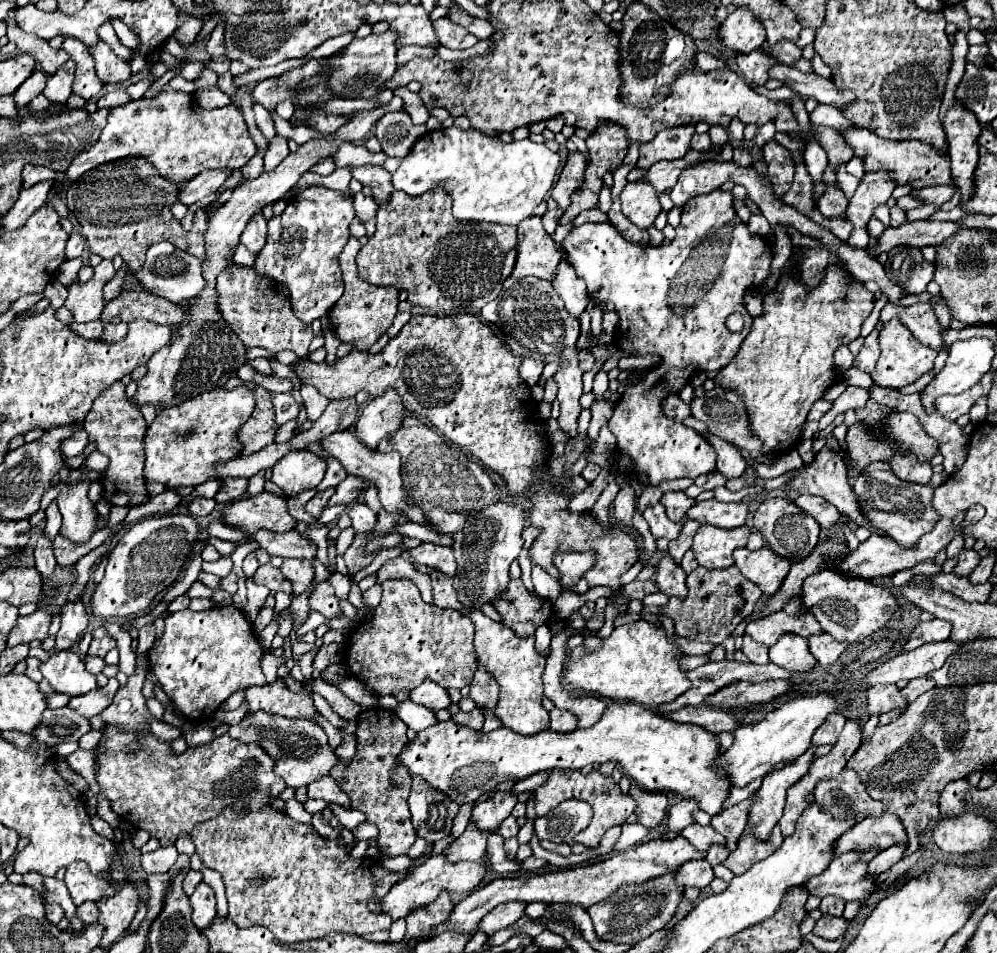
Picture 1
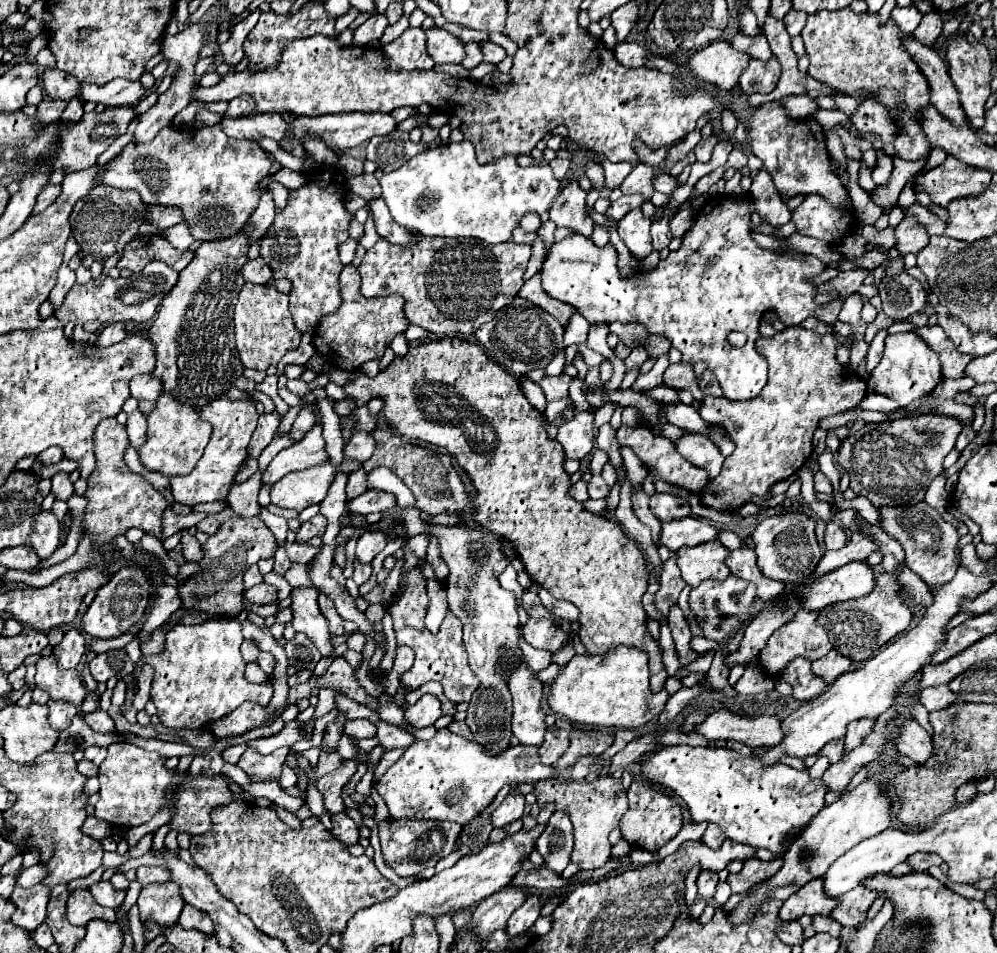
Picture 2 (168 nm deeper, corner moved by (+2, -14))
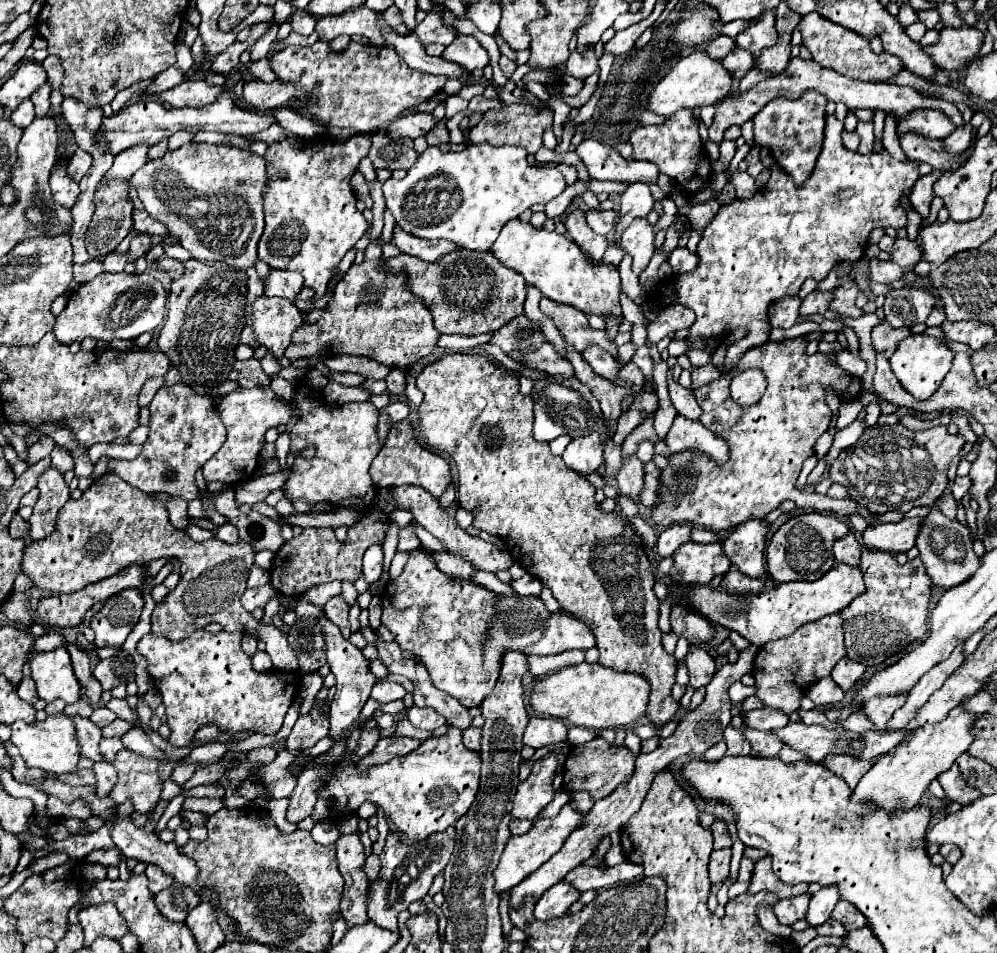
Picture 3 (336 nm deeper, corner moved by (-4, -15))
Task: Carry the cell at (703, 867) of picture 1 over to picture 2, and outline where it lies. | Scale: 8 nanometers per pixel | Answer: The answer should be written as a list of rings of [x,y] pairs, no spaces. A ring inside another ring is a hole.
[[[703,870],[703,874],[699,874],[697,880],[697,888],[699,888],[699,896],[705,900],[713,900],[715,894],[715,886],[719,884],[719,874],[713,870]]]

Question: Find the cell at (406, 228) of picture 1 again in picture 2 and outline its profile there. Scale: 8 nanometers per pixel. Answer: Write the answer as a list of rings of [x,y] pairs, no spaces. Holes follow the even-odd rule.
[[[419,232],[415,236],[419,236],[419,242],[409,248],[391,246],[381,238],[367,250],[359,264],[363,296],[399,294],[405,298],[405,314],[411,324],[441,338],[465,338],[475,334],[485,322],[491,322],[493,314],[509,306],[519,294],[531,246],[515,242],[495,244],[491,258],[491,252],[485,252],[479,244],[465,246],[455,238],[429,238]]]

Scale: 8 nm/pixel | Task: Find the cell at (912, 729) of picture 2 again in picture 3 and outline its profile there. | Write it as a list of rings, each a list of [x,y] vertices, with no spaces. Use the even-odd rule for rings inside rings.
[[[953,763],[953,767],[951,767],[949,771],[945,771],[945,773],[941,773],[937,779],[939,779],[945,795],[947,795],[951,801],[957,801],[957,803],[961,803],[961,805],[967,805],[967,803],[975,801],[977,797],[981,797],[979,791],[971,789],[971,787],[965,783],[965,779],[963,779],[961,769],[959,769],[957,763]]]

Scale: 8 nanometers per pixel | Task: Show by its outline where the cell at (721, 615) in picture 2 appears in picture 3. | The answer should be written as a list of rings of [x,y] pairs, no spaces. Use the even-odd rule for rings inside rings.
[[[731,565],[727,575],[719,583],[719,589],[725,593],[759,593],[763,587],[765,587],[765,581],[743,575],[735,565]]]

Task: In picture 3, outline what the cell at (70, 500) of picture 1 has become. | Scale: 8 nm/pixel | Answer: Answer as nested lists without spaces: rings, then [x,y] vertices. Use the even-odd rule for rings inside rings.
[[[55,447],[55,451],[51,453],[51,461],[53,461],[53,467],[61,473],[67,473],[73,469],[73,457],[67,455],[65,451],[61,451],[59,447]]]

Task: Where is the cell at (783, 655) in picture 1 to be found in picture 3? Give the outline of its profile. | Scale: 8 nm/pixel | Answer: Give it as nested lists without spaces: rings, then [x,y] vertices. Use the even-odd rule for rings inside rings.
[[[823,677],[819,679],[809,691],[807,691],[807,697],[817,705],[817,707],[823,707],[823,705],[835,705],[843,699],[843,689],[839,689],[839,685],[831,679],[831,677]]]

